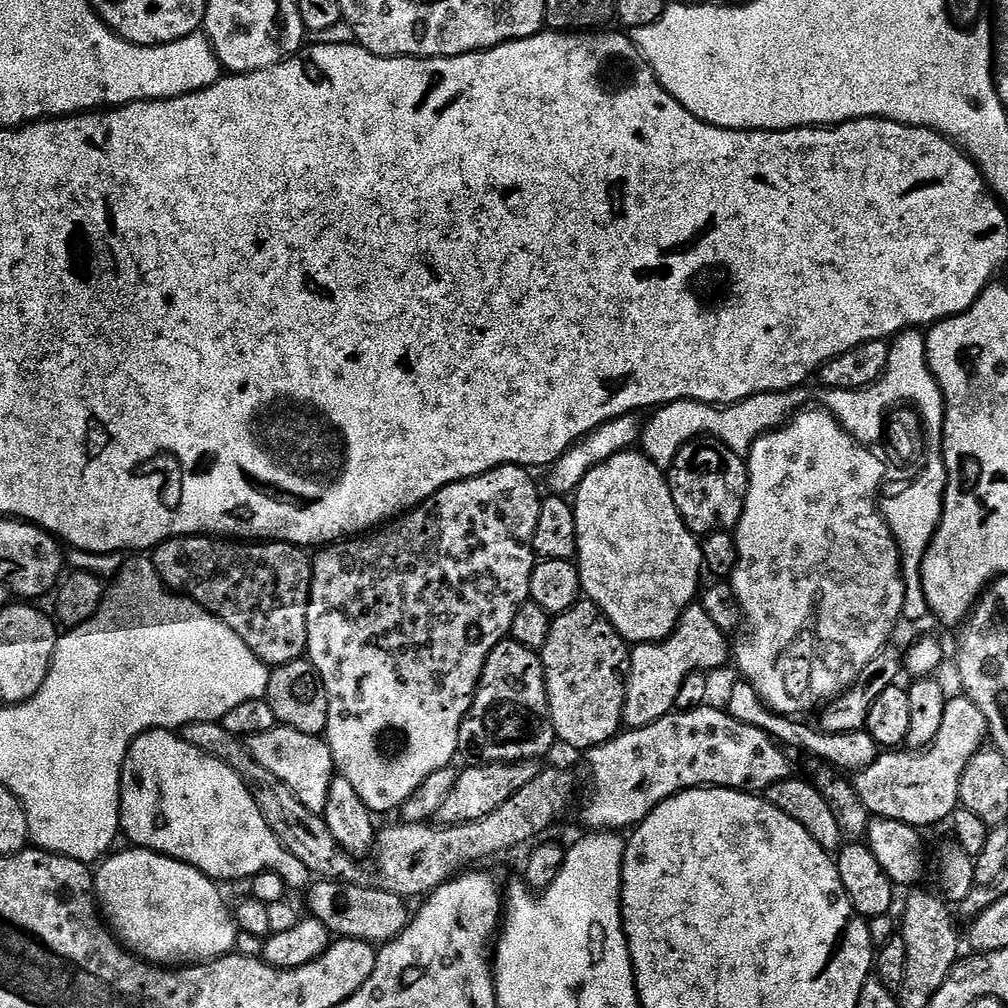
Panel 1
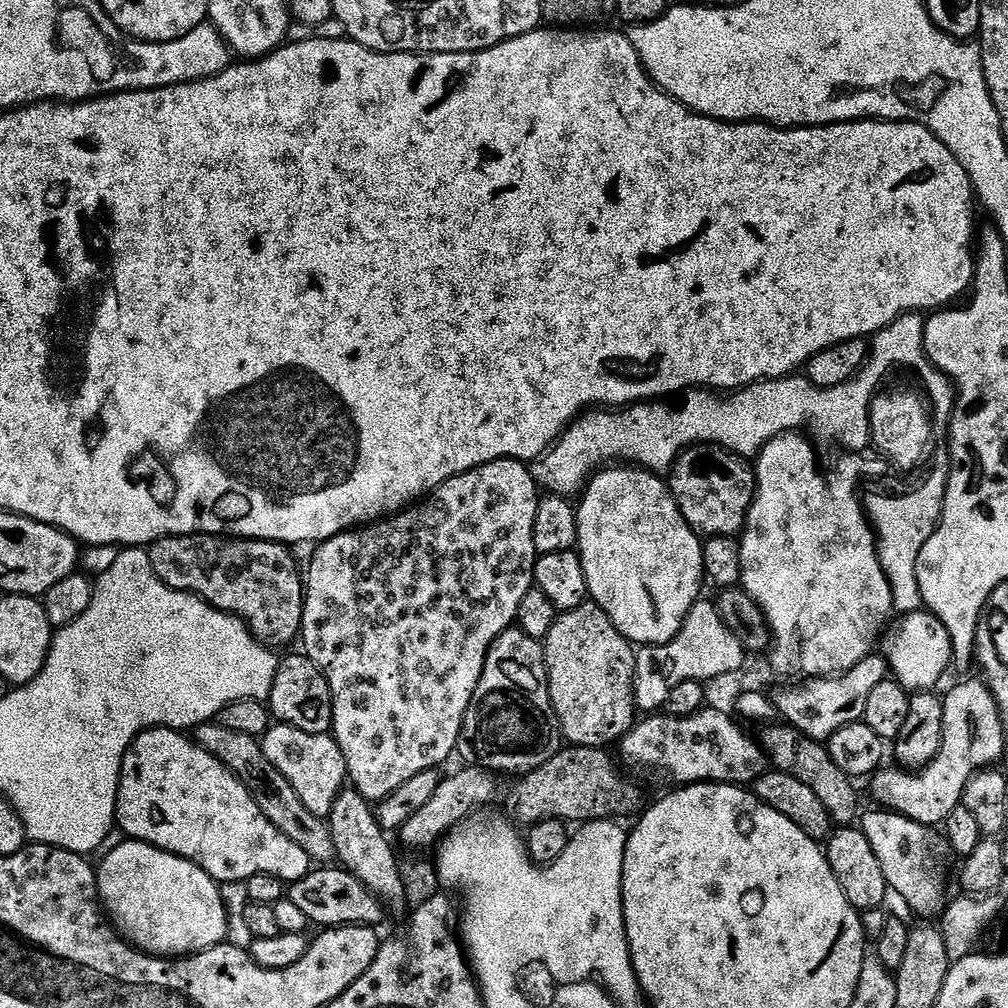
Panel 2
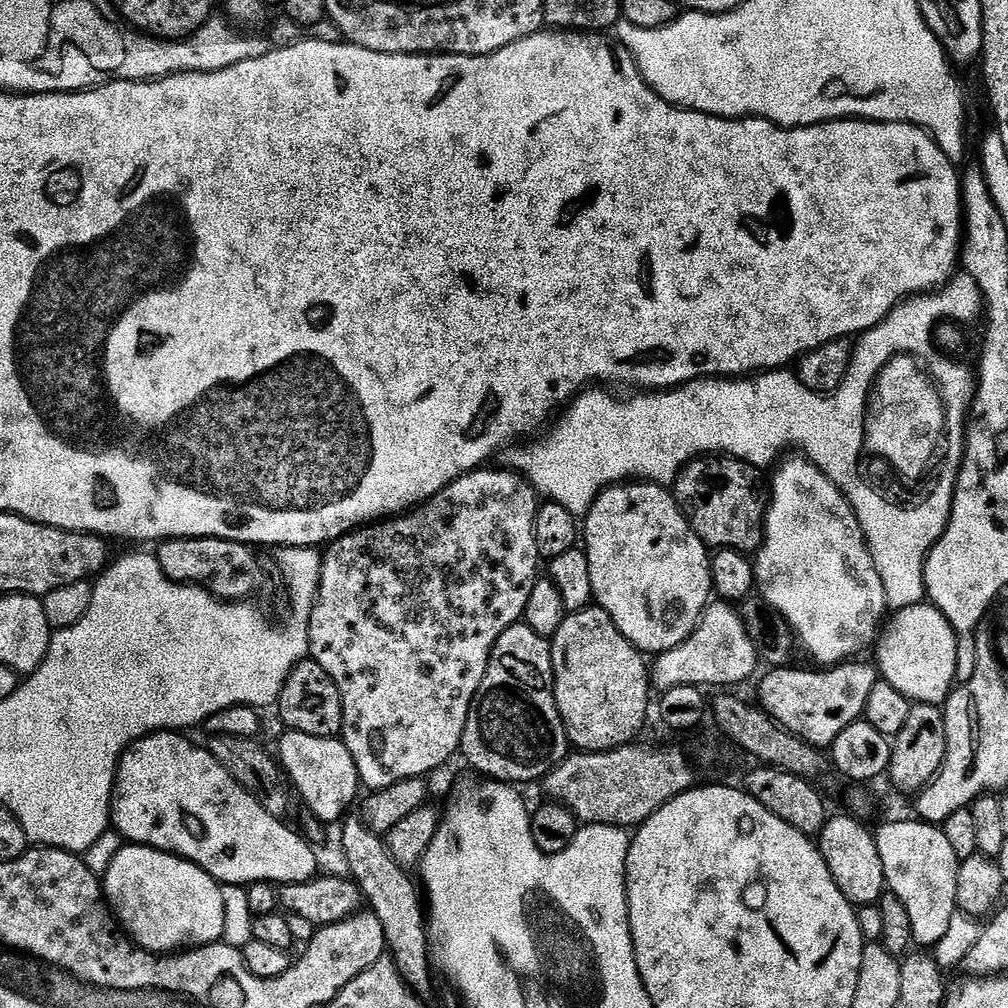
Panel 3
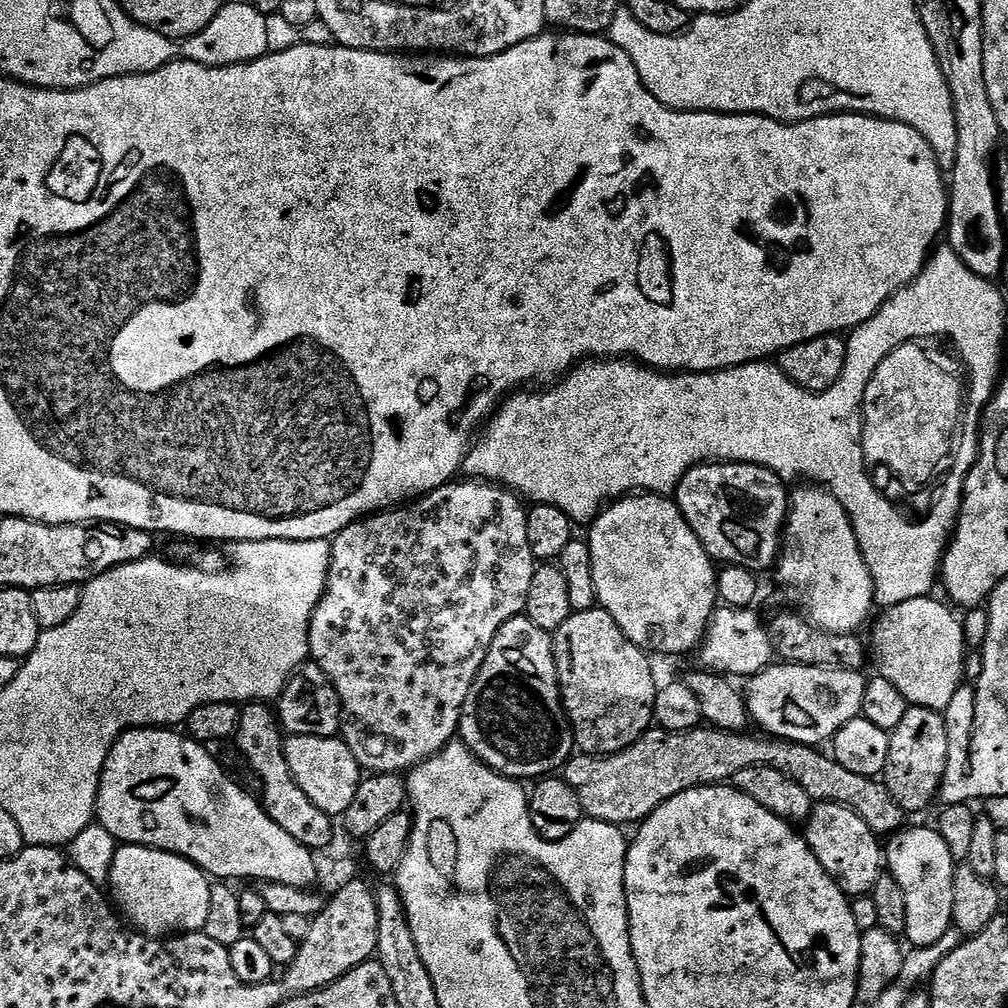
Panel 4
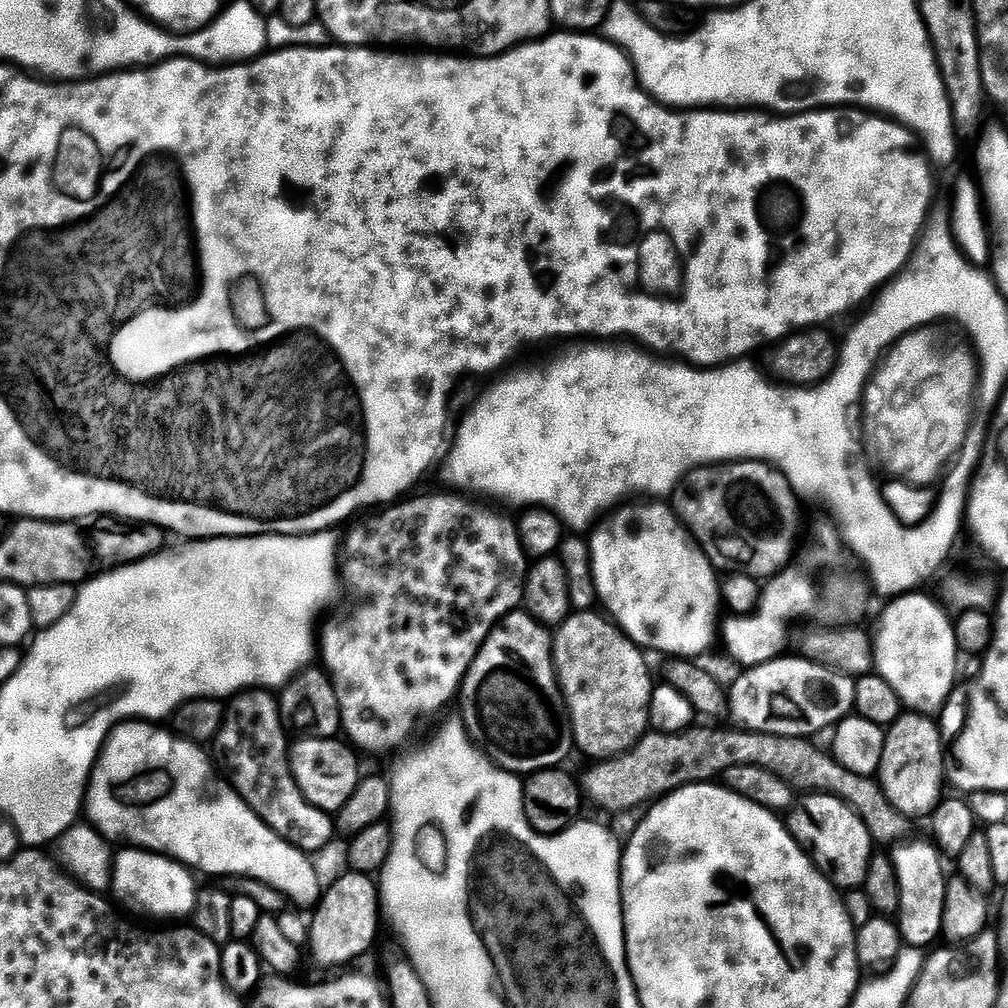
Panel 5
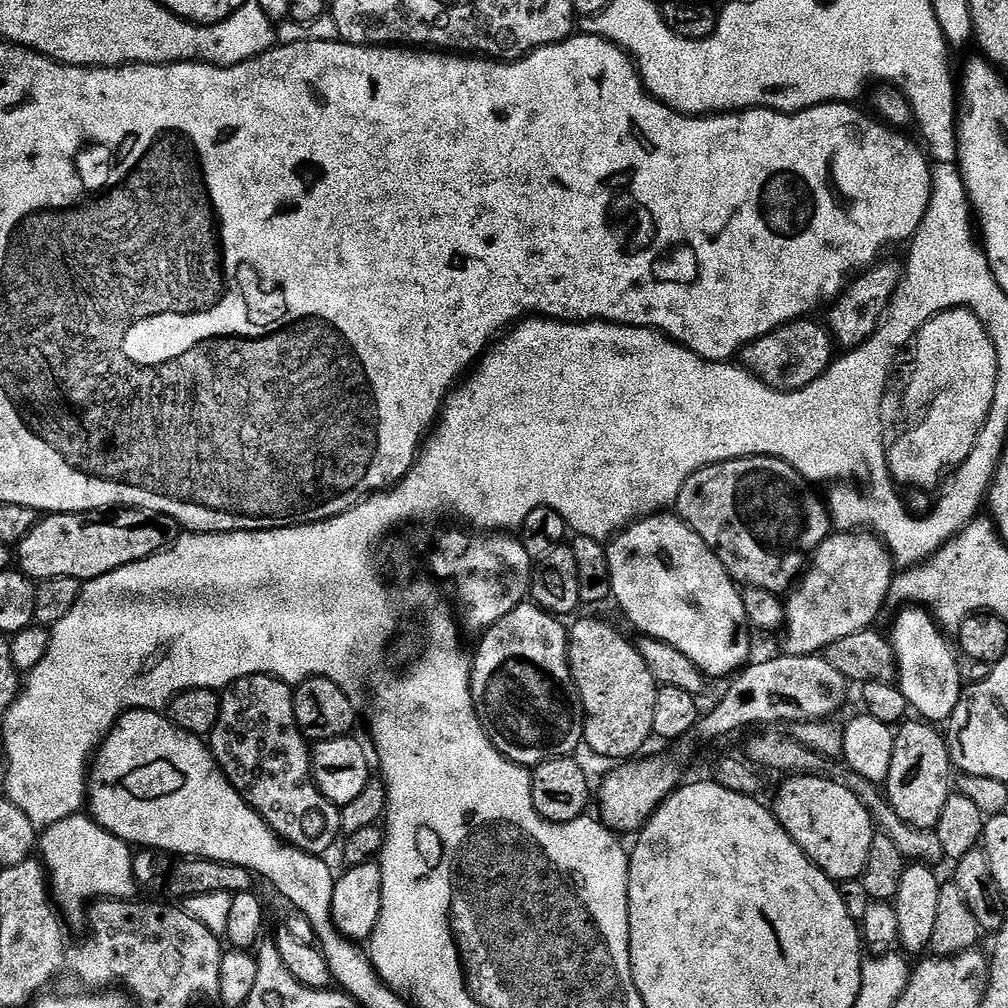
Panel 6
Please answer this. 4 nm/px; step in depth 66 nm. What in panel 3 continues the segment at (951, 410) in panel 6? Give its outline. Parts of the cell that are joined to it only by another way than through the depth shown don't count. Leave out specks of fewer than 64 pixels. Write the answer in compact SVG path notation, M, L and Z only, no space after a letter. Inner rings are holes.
M895 356L880 371L872 383L872 391L868 402L868 414L864 417L864 442L867 451L873 452L880 460L889 460L892 468L900 476L908 480L920 480L927 464L933 463L936 447L941 447L942 437L946 432L946 400L941 389L919 368L915 356Z

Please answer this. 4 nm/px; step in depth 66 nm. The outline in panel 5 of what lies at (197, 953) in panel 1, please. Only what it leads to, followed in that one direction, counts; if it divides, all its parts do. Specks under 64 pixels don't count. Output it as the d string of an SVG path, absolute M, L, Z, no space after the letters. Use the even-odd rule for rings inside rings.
M128 846L115 853L110 888L116 891L122 903L129 904L136 912L145 912L148 916L191 917L195 913L198 899L195 878L185 865L170 856Z

